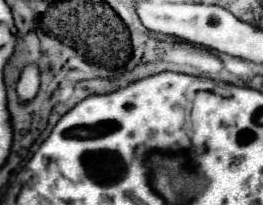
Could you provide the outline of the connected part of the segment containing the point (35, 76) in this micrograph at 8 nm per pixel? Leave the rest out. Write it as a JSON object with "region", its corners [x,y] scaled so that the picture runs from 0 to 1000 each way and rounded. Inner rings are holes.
{"region":[[[99,317],[84,366],[76,366],[68,424],[61,424],[76,493],[129,483],[137,454],[144,454],[144,424],[152,424],[152,337],[144,337],[144,317]]]}

